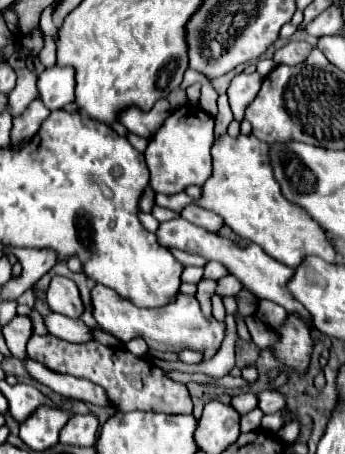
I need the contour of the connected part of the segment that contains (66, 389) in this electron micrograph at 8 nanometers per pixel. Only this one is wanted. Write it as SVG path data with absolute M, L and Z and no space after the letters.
M27 358L25 362L27 362L27 370L31 372L31 376L37 382L49 386L53 392L57 392L65 398L73 398L73 400L81 400L81 402L89 402L89 404L97 404L97 406L113 406L113 402L109 400L109 396L105 394L105 390L99 384L51 372L43 364L35 364L31 358Z

